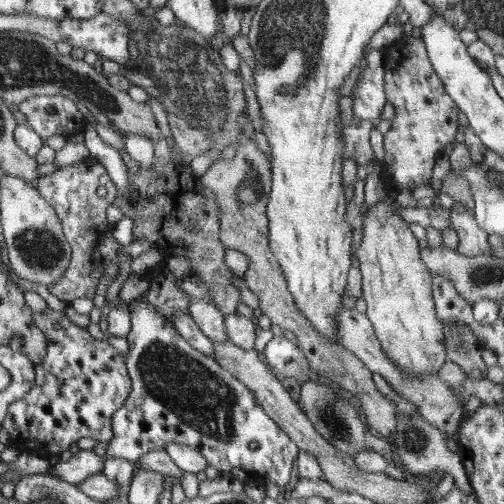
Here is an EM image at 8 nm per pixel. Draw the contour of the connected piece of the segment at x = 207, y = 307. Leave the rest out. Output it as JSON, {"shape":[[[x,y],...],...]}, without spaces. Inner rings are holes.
{"shape":[[[190,296],[190,316],[199,326],[203,334],[212,343],[228,343],[228,334],[224,327],[225,315],[218,310],[217,306],[207,300]]]}

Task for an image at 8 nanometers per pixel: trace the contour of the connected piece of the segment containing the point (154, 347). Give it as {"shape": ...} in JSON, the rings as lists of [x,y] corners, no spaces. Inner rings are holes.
{"shape":[[[140,298],[129,304],[131,328],[126,336],[129,349],[125,357],[131,375],[131,392],[124,406],[114,414],[115,438],[106,443],[103,462],[108,458],[124,458],[132,460],[134,464],[140,460],[140,456],[152,450],[164,449],[166,444],[174,442],[189,446],[205,455],[208,466],[212,465],[212,468],[216,468],[222,475],[231,475],[242,481],[247,478],[266,480],[269,486],[276,484],[283,490],[290,482],[290,472],[299,448],[276,421],[264,412],[263,405],[259,404],[255,393],[233,373],[224,369],[215,358],[192,348],[175,330],[174,325],[166,322],[162,314],[154,310],[152,304],[142,302]],[[252,441],[258,442],[257,448],[251,449]]]}

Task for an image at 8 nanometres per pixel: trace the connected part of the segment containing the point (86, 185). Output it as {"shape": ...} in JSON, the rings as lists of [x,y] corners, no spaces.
{"shape":[[[88,162],[61,166],[36,180],[35,188],[55,208],[62,221],[63,230],[71,246],[71,262],[67,270],[56,283],[48,285],[48,292],[66,302],[69,306],[76,298],[94,298],[98,280],[104,278],[106,268],[117,258],[122,245],[112,236],[114,223],[108,222],[108,206],[116,198],[116,185],[107,170],[97,162],[88,166]]]}

